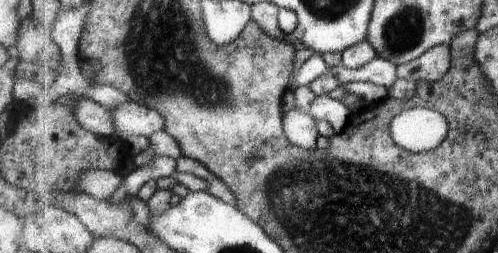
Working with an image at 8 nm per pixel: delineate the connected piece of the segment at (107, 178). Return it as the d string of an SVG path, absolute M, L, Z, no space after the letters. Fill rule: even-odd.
M89 170L79 176L79 190L99 200L109 200L121 186L121 174L107 170Z

